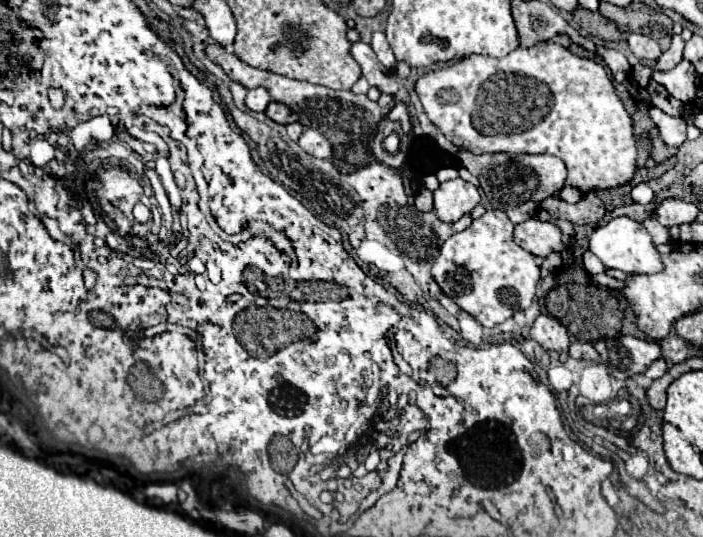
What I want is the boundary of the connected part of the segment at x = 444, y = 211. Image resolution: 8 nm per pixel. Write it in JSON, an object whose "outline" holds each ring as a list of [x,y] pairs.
{"outline":[[[461,178],[439,184],[439,188],[433,192],[433,198],[435,198],[435,214],[439,216],[439,220],[447,224],[453,224],[463,214],[469,214],[481,200],[477,188]]]}

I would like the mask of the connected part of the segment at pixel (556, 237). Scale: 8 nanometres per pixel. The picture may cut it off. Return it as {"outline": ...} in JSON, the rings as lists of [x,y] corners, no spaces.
{"outline":[[[529,218],[515,226],[513,242],[533,256],[545,258],[551,252],[561,252],[561,230],[553,222],[541,222],[539,218]]]}

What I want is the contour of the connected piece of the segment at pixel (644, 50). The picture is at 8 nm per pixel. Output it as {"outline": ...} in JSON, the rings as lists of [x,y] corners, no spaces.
{"outline":[[[631,32],[631,34],[627,34],[627,44],[629,44],[631,52],[633,52],[639,60],[657,60],[657,58],[661,56],[659,44],[657,44],[653,38],[649,38],[649,36]]]}

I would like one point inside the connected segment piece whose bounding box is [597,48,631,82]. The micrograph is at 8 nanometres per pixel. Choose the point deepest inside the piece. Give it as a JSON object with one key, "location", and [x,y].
{"location":[617,63]}

